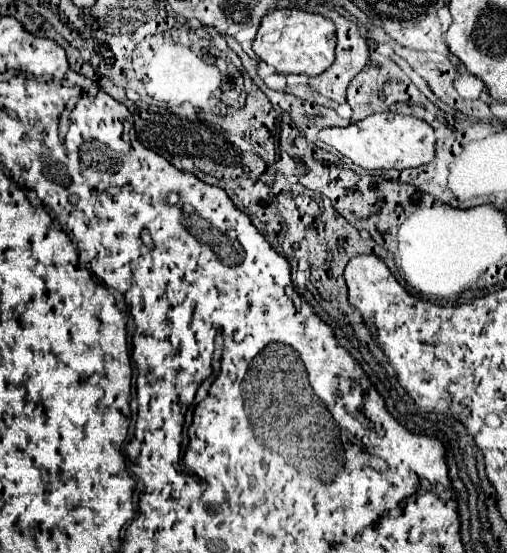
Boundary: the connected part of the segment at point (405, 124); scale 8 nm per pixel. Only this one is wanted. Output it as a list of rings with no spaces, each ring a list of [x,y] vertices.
[[[377,113],[343,129],[323,129],[319,139],[363,169],[409,169],[423,167],[435,159],[433,127],[417,117]]]

